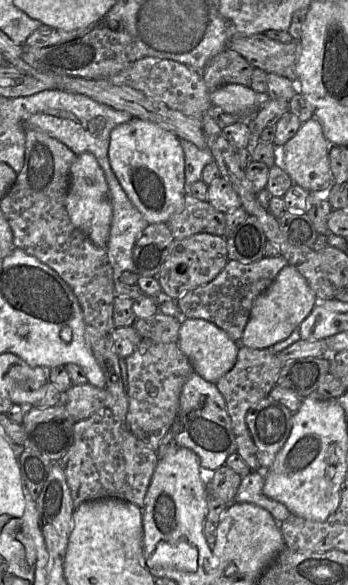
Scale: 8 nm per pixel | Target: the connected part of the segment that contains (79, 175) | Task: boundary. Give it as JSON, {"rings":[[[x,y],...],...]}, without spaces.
{"rings":[[[90,152],[77,155],[70,167],[70,184],[65,206],[75,227],[85,233],[96,246],[107,246],[112,220],[111,194],[104,171]]]}

